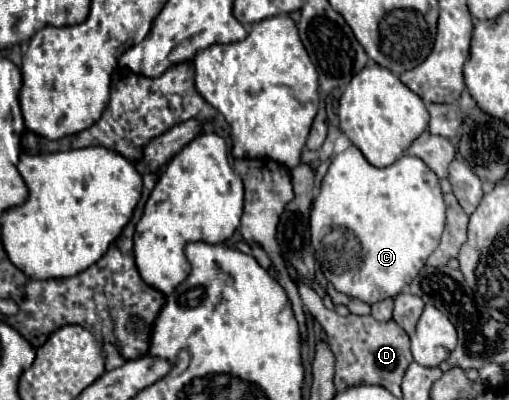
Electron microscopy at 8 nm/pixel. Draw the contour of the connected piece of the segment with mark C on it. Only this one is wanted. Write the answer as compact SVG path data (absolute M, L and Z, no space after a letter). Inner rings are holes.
M356 146L346 148L344 152L332 158L310 214L312 246L316 248L316 260L320 262L322 274L334 284L338 292L344 292L350 298L358 298L366 304L374 304L384 298L394 298L420 274L428 256L440 244L440 236L446 222L444 210L446 206L442 200L438 176L420 158L400 156L394 164L386 168L376 168L364 158L364 154ZM356 240L360 240L362 258L358 258Z

